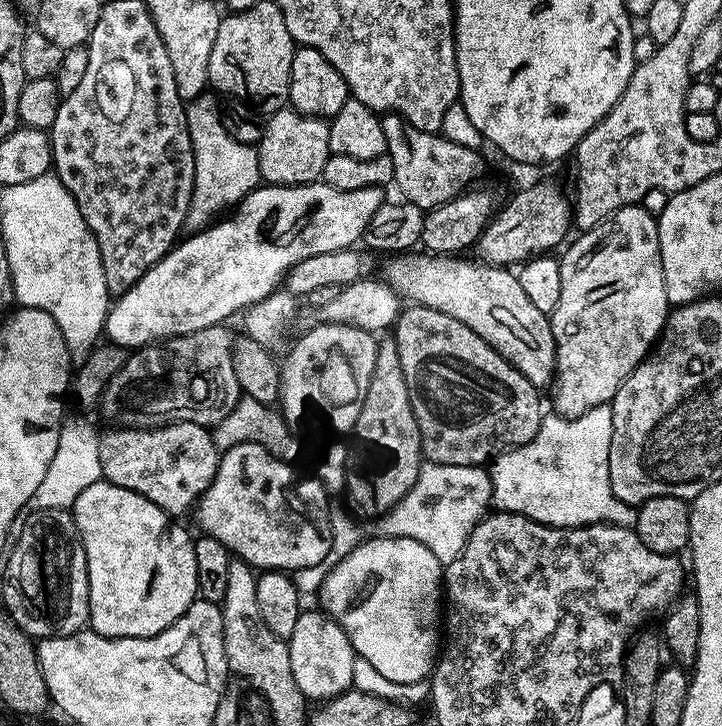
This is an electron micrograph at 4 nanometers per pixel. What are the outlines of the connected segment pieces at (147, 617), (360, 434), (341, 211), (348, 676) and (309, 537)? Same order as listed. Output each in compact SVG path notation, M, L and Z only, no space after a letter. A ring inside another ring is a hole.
M101 478L94 482L94 486L86 486L82 494L73 502L71 509L72 517L76 520L76 525L82 538L82 546L86 550L86 566L88 567L88 624L91 631L103 636L156 636L162 630L169 628L174 621L182 618L184 611L192 605L192 601L197 599L196 571L194 570L194 546L192 545L193 533L188 533L168 513L162 511L150 498L138 494L134 490L126 490L122 486L114 486L110 481Z
M384 334L379 337L376 346L376 357L374 358L374 374L370 374L370 386L366 390L366 398L362 402L362 410L358 414L358 422L354 429L354 437L356 436L356 448L354 444L354 455L350 460L348 469L348 479L346 481L346 496L352 499L352 504L364 516L383 517L401 498L410 490L410 486L414 486L414 482L420 473L420 465L422 463L422 453L420 451L420 431L418 430L418 422L414 418L414 410L410 406L410 394L406 390L406 378L402 374L402 362L398 362L398 350L396 349L395 339L391 335Z
M323 182L256 187L235 205L229 220L217 219L211 226L193 231L188 237L185 235L159 262L150 266L126 294L115 297L113 304L116 305L113 308L111 305L106 312L104 336L117 349L135 350L228 322L235 312L236 315L243 313L254 302L262 302L262 298L277 291L285 283L288 271L298 266L298 262L313 254L353 247L363 237L370 218L374 218L374 210L386 203L384 194L384 188L340 192Z
M323 610L315 611L301 611L294 625L294 634L287 641L290 670L294 670L294 682L298 682L298 690L309 701L323 702L334 699L352 687L354 662L358 657L350 638L346 638L336 619Z
M239 444L223 449L218 470L194 509L194 517L200 523L199 531L218 538L233 557L244 560L257 570L279 570L292 574L297 568L324 562L332 545L334 512L328 509L330 493L315 475L303 476L296 470L293 465L274 458L274 454L257 444Z

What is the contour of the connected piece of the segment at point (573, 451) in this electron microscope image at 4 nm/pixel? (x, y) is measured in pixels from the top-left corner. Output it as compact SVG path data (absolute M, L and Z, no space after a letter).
M611 403L594 406L594 410L586 410L581 416L545 415L538 426L538 434L534 434L530 442L509 448L491 461L493 505L555 528L581 528L583 524L620 524L632 528L636 523L636 508L619 500L610 486L608 455L611 437Z

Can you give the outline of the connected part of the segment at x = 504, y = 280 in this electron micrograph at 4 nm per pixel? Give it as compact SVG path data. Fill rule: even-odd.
M392 254L384 264L382 279L402 298L409 296L409 301L421 304L434 310L442 310L442 314L450 314L450 318L458 318L462 326L470 326L478 338L485 340L491 348L514 370L518 370L537 390L544 390L551 385L556 375L556 343L552 333L552 321L549 313L538 310L534 302L522 290L522 282L518 282L516 272L506 268L495 268L492 264L477 262L475 259L457 258L455 255L438 256L435 254Z

